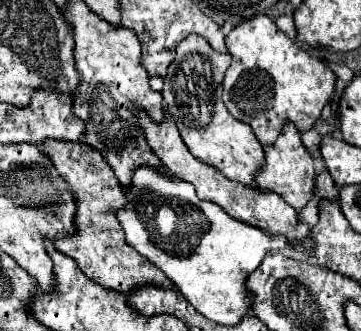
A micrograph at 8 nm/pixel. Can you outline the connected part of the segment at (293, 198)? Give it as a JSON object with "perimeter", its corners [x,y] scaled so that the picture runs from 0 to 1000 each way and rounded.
{"perimeter":[[[795,366],[762,426],[762,438],[734,438],[734,492],[723,498],[723,511],[706,529],[706,553],[717,559],[717,571],[729,577],[756,577],[773,583],[806,625],[817,625],[823,637],[839,631],[856,601],[867,595],[867,565],[873,565],[873,505],[867,505],[867,480],[850,462],[839,426],[834,426],[834,396]]]}

